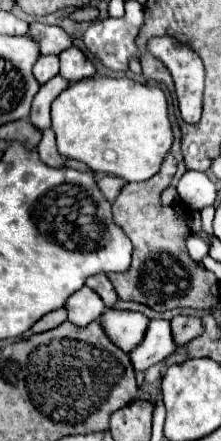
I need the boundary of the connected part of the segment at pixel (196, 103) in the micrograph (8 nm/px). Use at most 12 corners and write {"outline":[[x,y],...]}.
{"outline":[[152,37],[150,51],[176,77],[182,119],[202,113],[204,65],[172,37]]}

